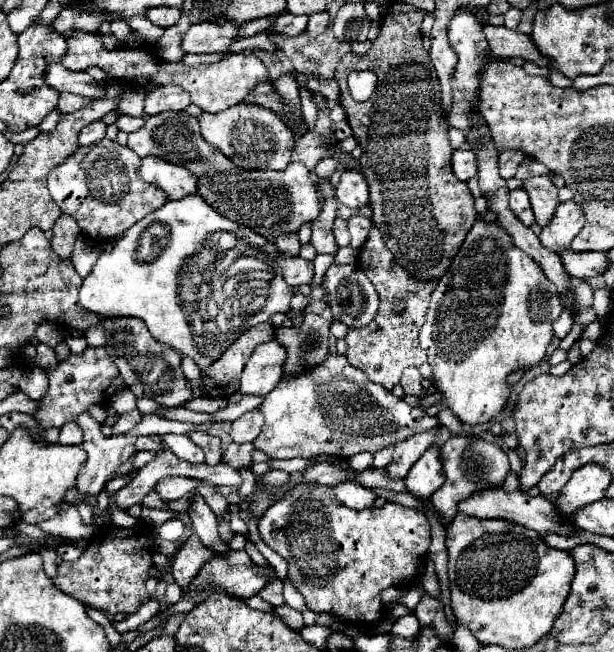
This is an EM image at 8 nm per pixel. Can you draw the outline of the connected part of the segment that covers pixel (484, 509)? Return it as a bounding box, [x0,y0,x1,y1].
[457,487,577,535]

